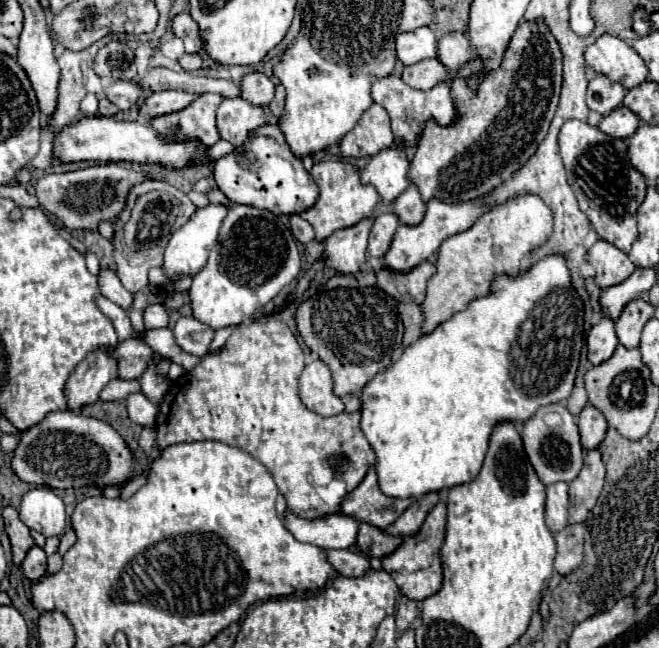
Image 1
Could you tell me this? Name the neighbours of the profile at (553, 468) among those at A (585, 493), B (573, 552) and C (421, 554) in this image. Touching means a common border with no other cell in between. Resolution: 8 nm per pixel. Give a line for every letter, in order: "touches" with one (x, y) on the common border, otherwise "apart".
A: touches (580, 469)
B: apart
C: apart

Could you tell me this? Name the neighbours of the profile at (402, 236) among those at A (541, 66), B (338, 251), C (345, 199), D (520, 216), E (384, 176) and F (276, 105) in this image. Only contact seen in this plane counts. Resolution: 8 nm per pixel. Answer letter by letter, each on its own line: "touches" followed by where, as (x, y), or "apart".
A: touches (456, 201)
B: apart
C: apart
D: touches (462, 231)
E: apart
F: apart

